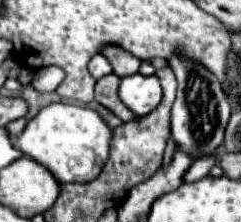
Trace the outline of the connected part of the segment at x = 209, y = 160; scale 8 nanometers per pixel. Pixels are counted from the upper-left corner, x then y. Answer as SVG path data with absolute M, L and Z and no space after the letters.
M205 154L205 156L199 156L193 166L187 170L187 176L185 176L185 182L195 182L199 178L205 178L209 174L209 170L217 164L215 156L213 154Z

